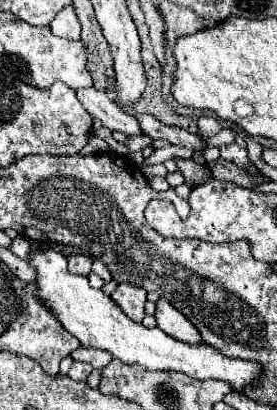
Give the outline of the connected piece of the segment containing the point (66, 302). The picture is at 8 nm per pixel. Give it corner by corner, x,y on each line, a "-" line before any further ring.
55,250
35,252
29,258
29,264
37,272
37,280
35,280
37,298
49,308
49,312
61,322
61,326
81,342
81,346
107,350
121,362
139,364
147,370
173,370
173,372
183,372
189,378
197,378
197,380
209,380
209,378
223,380
231,384
233,390
237,392
241,392
261,374
259,364
221,356
221,352
217,352
213,346
207,346
207,344
201,344
201,346
183,344
167,336
159,328
145,328
143,324
129,320
121,312
121,308
113,304
113,300
107,294
91,288
87,278
69,274
65,270
67,258

